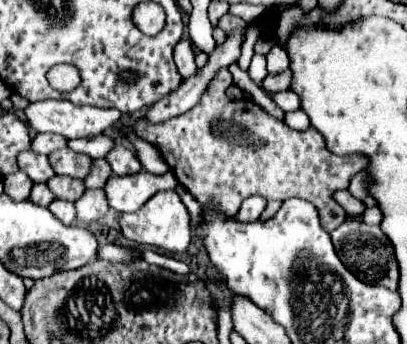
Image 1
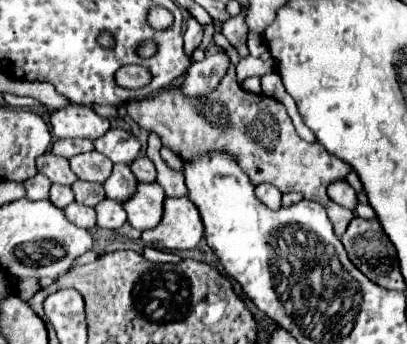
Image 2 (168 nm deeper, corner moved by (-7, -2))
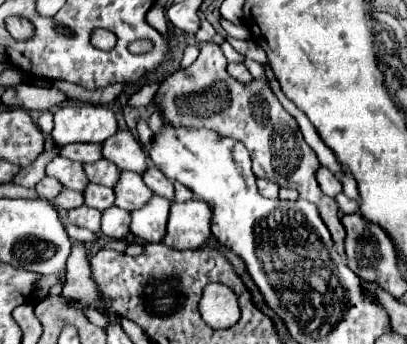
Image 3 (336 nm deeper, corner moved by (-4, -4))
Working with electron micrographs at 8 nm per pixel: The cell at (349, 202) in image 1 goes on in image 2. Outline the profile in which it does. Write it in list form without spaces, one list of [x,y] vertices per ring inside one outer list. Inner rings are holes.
[[[344,180],[332,182],[332,184],[328,186],[328,196],[330,196],[336,204],[340,204],[340,206],[344,206],[344,208],[348,208],[348,210],[354,210],[356,204],[358,204],[358,198],[356,198],[354,188],[352,188],[348,182],[344,182]]]

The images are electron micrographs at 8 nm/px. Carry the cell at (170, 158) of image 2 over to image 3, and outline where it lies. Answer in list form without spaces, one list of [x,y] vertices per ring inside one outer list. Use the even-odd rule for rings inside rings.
[[[141,119],[137,122],[137,130],[140,143],[142,143],[145,148],[148,148],[151,144],[153,136],[155,135],[154,132],[151,131],[148,124]]]

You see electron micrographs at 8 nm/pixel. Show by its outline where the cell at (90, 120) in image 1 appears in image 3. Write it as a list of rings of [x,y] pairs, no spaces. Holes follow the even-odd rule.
[[[61,106],[55,112],[55,128],[51,132],[57,144],[91,142],[101,144],[117,132],[117,120],[107,106]]]

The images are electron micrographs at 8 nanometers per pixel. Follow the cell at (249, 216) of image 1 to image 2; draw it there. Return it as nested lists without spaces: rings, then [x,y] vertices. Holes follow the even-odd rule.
[[[260,184],[260,186],[256,186],[256,198],[258,198],[262,204],[266,204],[266,208],[276,210],[276,208],[280,208],[280,198],[282,198],[282,194],[280,194],[280,190],[278,190],[276,186],[272,186],[272,184]]]

